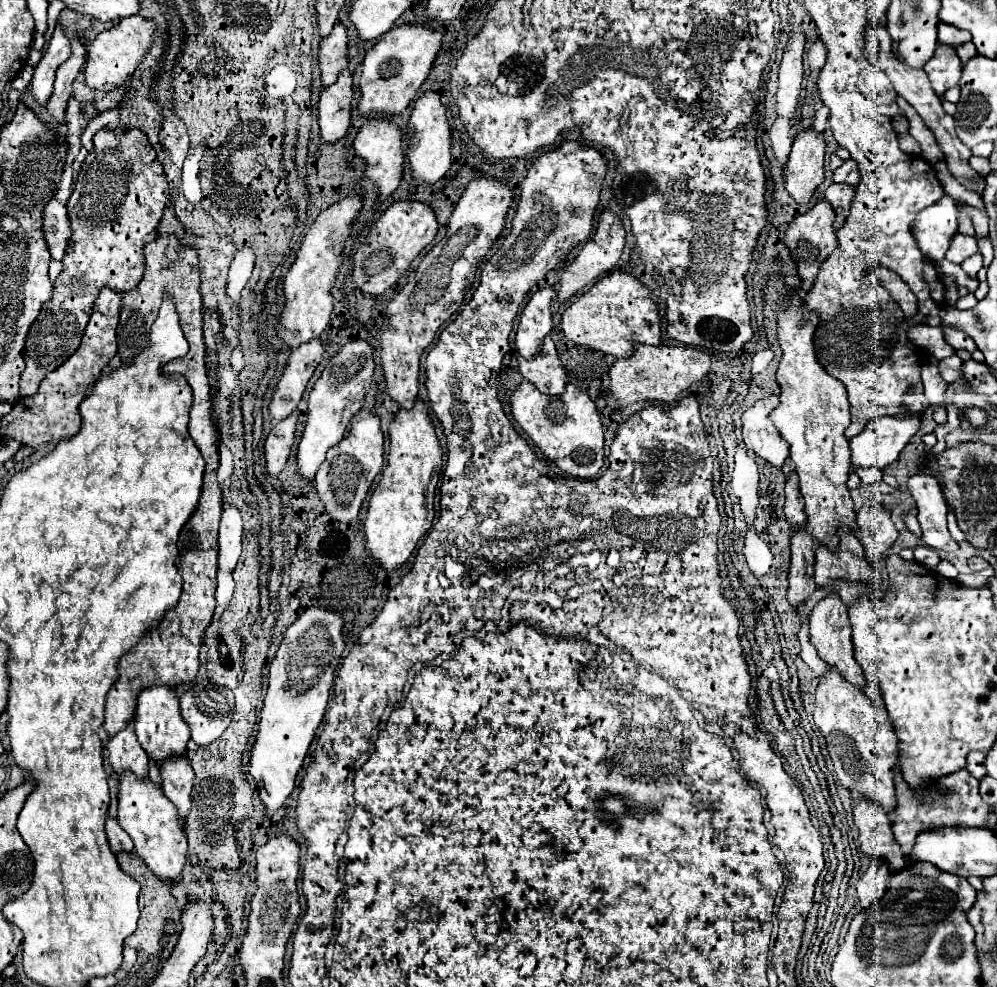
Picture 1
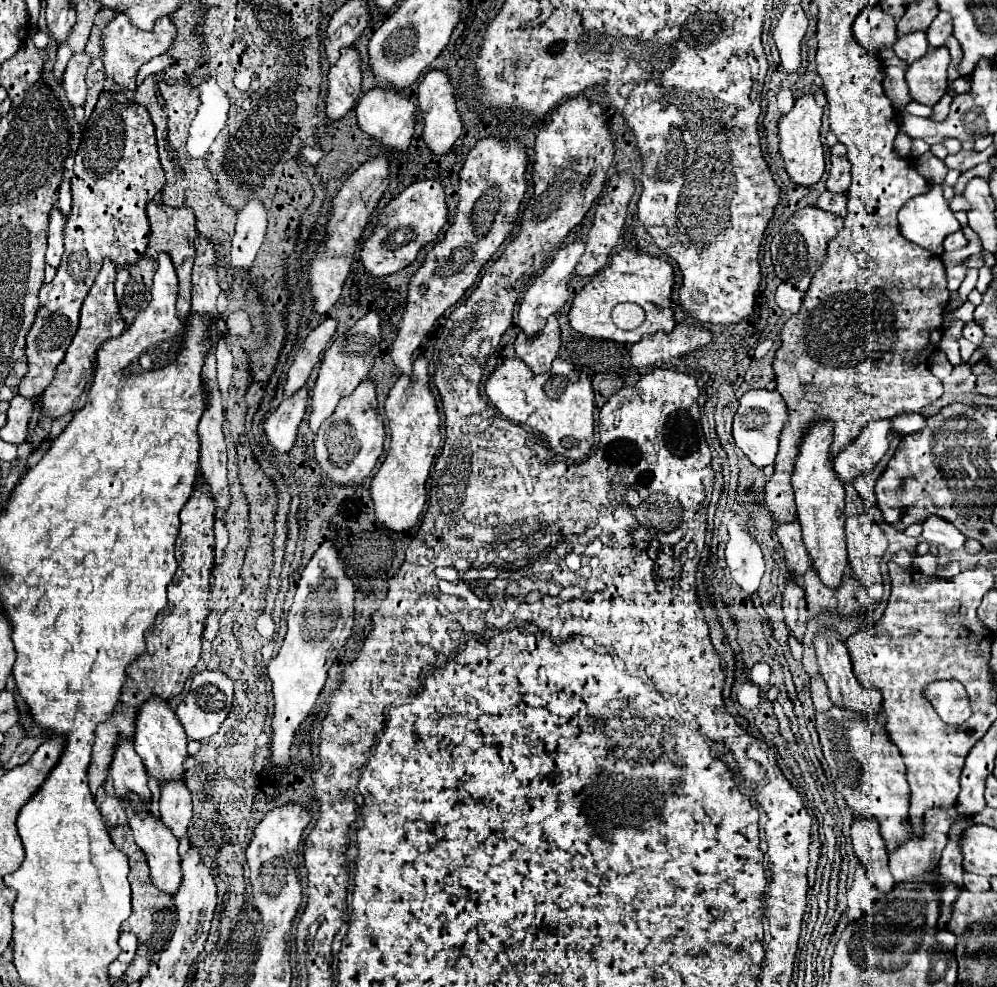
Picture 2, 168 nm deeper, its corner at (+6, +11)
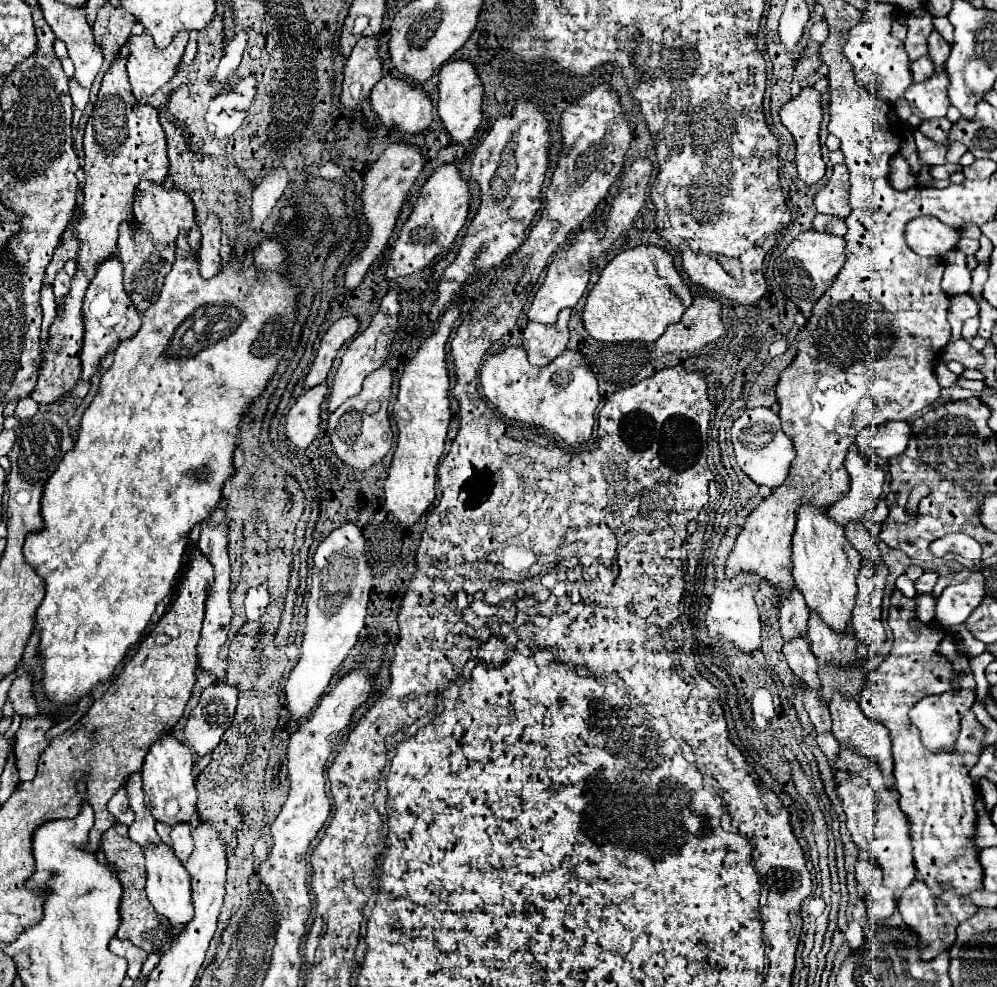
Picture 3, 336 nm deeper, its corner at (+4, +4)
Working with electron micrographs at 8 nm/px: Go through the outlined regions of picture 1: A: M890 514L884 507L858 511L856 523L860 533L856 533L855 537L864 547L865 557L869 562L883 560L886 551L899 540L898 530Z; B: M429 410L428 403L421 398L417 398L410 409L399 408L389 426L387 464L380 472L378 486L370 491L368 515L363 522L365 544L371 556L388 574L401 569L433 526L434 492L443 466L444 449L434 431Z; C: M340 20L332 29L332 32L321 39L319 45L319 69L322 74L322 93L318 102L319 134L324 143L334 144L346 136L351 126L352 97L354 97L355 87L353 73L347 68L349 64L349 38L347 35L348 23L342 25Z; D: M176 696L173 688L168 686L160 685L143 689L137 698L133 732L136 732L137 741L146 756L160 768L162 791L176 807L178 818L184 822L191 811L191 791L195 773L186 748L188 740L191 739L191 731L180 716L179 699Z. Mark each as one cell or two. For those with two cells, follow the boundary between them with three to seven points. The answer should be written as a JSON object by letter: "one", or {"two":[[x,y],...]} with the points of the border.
{"A":"one","B":"one","C":{"two":[[346,68],[337,75],[337,78],[331,84],[322,87]]},"D":{"two":[[187,754],[169,759],[162,768]]}}

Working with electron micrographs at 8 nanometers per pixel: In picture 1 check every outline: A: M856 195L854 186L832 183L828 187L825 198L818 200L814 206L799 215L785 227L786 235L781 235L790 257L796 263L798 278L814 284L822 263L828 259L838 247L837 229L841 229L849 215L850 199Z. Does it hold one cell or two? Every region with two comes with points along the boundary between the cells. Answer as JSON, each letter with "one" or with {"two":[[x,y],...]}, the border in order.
{"A":{"two":[[825,198],[834,211],[835,219],[832,225],[836,230]]}}

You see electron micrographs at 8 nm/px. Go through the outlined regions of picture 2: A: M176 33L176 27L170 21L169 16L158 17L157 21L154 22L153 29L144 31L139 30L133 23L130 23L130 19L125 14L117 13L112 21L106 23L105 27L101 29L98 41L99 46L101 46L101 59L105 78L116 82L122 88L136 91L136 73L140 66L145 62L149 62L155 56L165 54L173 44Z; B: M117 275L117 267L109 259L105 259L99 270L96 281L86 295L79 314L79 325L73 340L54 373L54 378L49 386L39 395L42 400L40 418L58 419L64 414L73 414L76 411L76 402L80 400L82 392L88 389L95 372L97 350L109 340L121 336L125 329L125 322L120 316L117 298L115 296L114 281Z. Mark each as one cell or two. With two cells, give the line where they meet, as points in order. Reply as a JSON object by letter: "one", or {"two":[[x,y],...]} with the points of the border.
{"A":"one","B":"one"}

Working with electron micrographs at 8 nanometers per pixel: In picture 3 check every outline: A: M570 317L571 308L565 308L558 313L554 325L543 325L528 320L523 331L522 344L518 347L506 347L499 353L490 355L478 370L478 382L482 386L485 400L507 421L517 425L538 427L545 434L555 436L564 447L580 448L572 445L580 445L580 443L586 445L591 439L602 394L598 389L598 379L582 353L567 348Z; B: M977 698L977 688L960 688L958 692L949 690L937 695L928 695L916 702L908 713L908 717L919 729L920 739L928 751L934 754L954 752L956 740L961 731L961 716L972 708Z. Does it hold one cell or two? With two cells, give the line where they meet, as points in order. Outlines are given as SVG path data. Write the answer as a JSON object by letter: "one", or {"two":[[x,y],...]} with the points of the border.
{"A":{"two":[[520,346],[525,350],[527,360],[536,366],[544,366],[566,348]]},"B":"one"}

